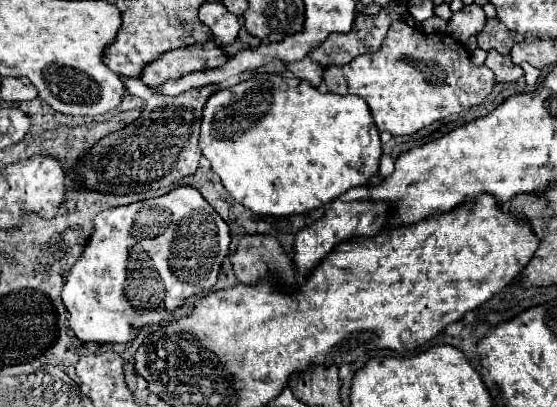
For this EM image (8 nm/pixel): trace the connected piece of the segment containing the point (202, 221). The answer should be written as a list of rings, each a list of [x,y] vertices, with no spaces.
[[[177,186],[169,194],[157,198],[103,210],[95,216],[93,224],[95,232],[81,258],[69,270],[61,290],[61,300],[69,312],[69,324],[79,324],[79,340],[85,344],[131,342],[141,328],[167,320],[187,302],[187,298],[211,292],[231,244],[227,222],[193,186]]]

